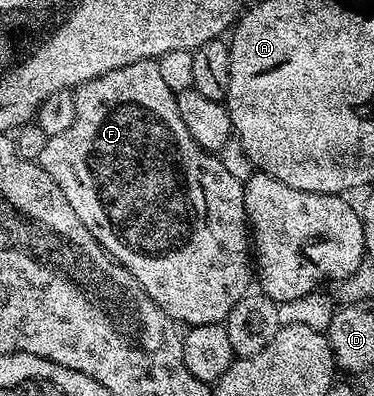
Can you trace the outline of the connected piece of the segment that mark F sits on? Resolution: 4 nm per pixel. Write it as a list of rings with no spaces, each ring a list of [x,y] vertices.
[[[139,60],[130,62],[130,66],[122,66],[118,70],[110,70],[110,74],[102,74],[98,78],[88,80],[75,89],[74,122],[62,134],[47,137],[45,149],[42,150],[38,163],[58,182],[58,188],[74,206],[74,214],[82,218],[82,226],[94,234],[97,242],[107,250],[112,257],[150,294],[150,298],[161,308],[169,318],[184,326],[197,324],[223,324],[227,320],[230,310],[243,296],[247,296],[250,285],[254,280],[254,264],[250,259],[250,229],[248,215],[244,209],[244,186],[242,181],[228,173],[226,166],[222,166],[219,155],[206,151],[194,138],[190,138],[190,130],[178,115],[176,93],[166,86],[166,81],[158,71],[156,60]]]

